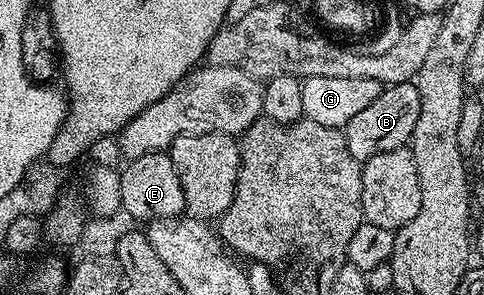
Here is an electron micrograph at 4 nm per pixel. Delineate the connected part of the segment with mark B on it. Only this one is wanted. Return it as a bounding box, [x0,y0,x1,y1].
[342,82,422,165]

